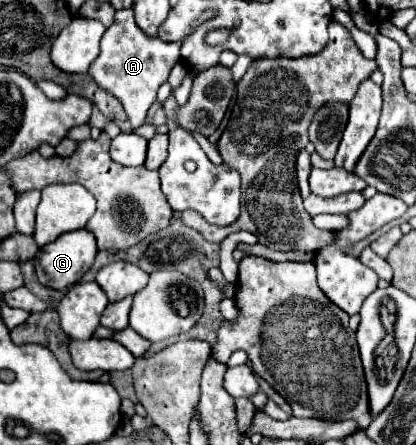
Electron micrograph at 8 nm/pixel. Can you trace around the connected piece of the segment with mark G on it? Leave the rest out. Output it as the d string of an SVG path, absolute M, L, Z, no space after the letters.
M69 231L55 239L55 243L47 243L47 247L39 249L35 257L35 263L41 265L41 269L37 269L39 283L51 289L71 287L89 271L95 255L97 243L91 231Z

